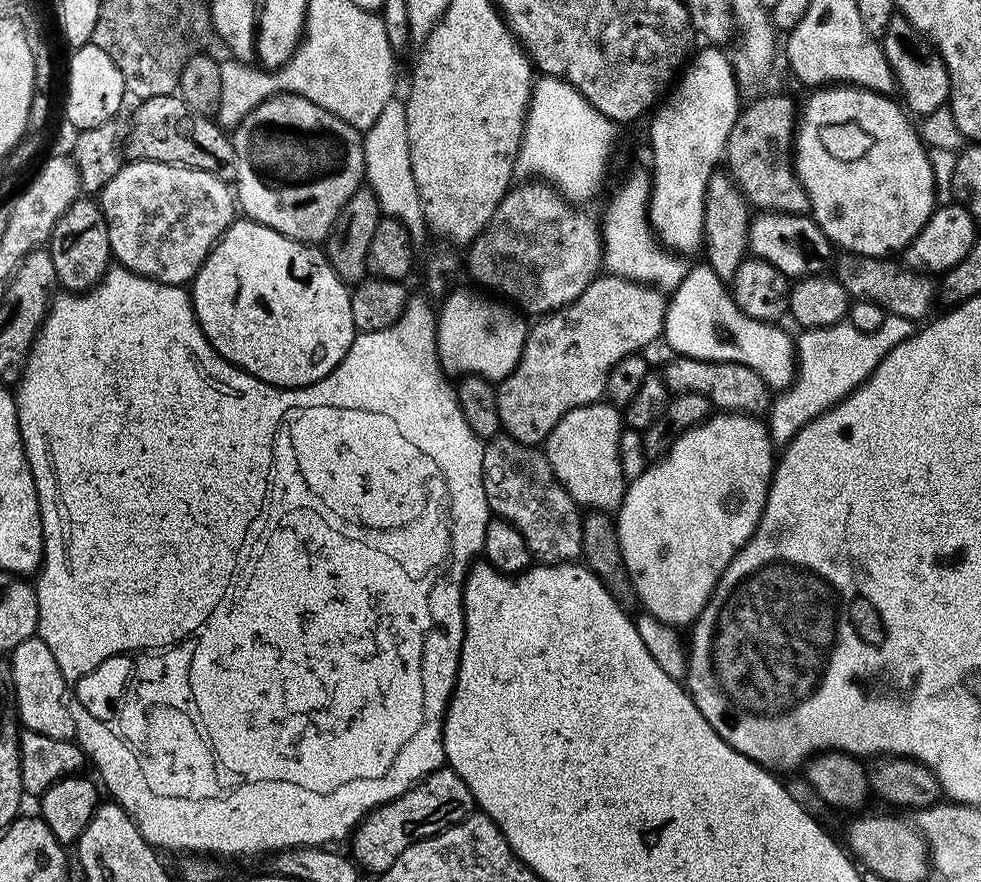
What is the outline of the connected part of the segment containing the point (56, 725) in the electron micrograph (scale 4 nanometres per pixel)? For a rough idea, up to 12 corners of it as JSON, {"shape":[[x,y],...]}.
{"shape":[[31,636],[10,653],[21,725],[73,739],[68,681]]}

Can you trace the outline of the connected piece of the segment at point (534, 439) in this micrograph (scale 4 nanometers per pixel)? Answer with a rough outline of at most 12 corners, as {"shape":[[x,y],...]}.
{"shape":[[601,274],[528,330],[501,429],[543,445],[664,335],[666,296]]}

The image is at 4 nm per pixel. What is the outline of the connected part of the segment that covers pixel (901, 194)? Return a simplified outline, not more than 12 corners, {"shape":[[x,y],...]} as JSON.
{"shape":[[820,86],[796,177],[829,242],[903,253],[938,206],[891,95]]}

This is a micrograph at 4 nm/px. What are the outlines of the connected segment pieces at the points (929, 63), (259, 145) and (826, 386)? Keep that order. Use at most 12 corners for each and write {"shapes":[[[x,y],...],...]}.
{"shapes":[[[899,14],[882,47],[913,117],[949,103],[936,45]],[[289,92],[231,133],[247,219],[313,246],[365,179],[361,133]],[[886,314],[797,337],[797,374],[766,414],[773,447],[844,400],[918,330]]]}

